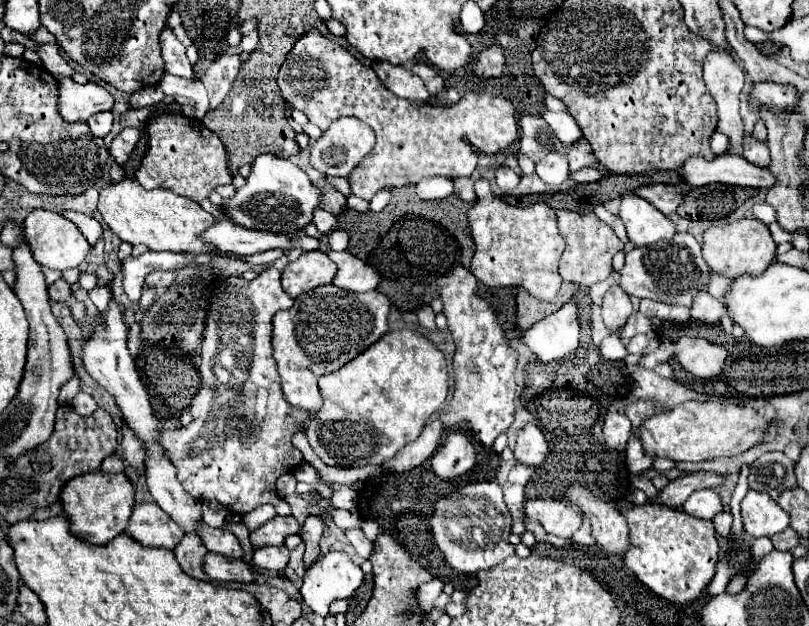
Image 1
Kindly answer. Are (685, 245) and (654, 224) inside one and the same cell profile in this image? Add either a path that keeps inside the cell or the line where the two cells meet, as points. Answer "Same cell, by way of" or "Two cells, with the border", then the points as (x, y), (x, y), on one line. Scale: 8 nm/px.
Two cells, with the border (635, 247), (648, 247), (657, 244), (658, 242), (669, 242), (670, 238), (673, 238), (675, 236), (675, 233), (678, 232)

